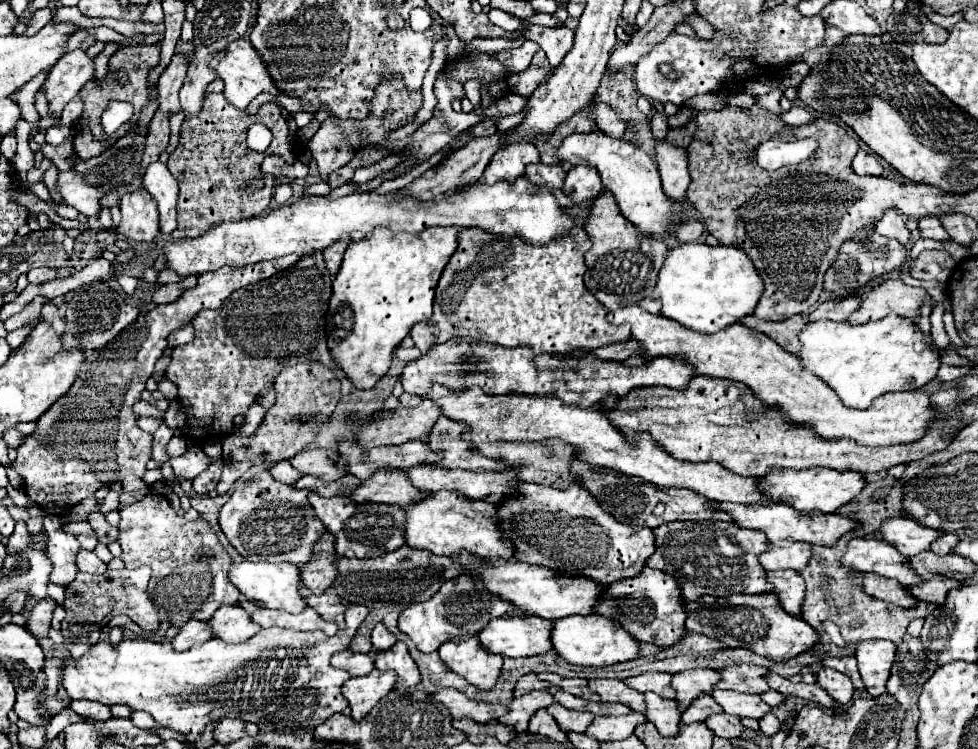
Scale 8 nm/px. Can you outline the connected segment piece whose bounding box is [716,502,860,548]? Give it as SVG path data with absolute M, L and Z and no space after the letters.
M720 502L716 504L718 508L722 508L724 512L732 514L732 518L736 520L736 524L740 528L752 528L752 530L760 530L766 534L766 538L770 540L770 544L774 546L788 546L794 542L808 542L808 544L822 544L822 546L834 546L840 536L844 536L846 532L852 532L856 528L860 528L860 524L856 524L856 520L850 520L846 516L840 514L822 514L822 512L798 512L788 504L754 504L754 506L746 506L746 504L732 504L732 502Z

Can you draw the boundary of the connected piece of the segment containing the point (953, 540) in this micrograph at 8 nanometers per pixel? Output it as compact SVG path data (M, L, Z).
M942 534L934 544L932 544L932 552L938 554L938 556L946 556L946 554L952 554L952 548L958 544L958 536L954 534Z

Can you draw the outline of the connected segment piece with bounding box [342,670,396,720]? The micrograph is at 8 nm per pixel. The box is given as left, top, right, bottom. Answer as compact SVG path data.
M372 670L366 676L350 678L342 686L342 696L348 700L352 708L352 718L362 720L376 704L380 698L384 698L396 682L394 672L380 672Z

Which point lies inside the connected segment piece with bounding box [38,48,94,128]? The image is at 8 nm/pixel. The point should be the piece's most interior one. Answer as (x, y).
(71, 72)

